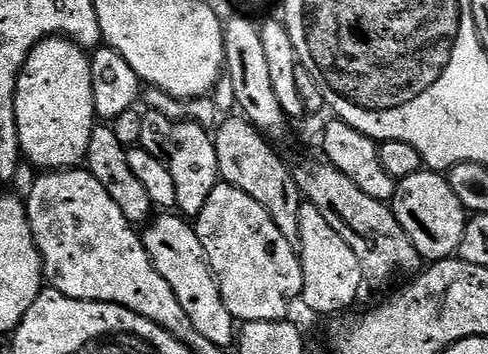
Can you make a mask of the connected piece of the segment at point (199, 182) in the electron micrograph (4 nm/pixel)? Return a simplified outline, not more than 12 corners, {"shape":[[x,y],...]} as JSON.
{"shape":[[146,112],[138,146],[197,217],[221,182],[212,132]]}

